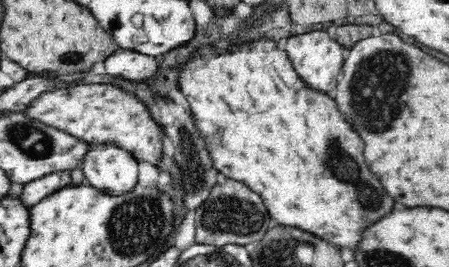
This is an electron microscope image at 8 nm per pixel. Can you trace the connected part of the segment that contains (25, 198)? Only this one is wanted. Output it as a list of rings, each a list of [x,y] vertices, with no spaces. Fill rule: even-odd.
[[[54,173],[54,175],[48,175],[48,177],[23,185],[22,193],[17,198],[18,204],[29,210],[46,196],[70,186],[70,177],[71,175],[57,175]]]

